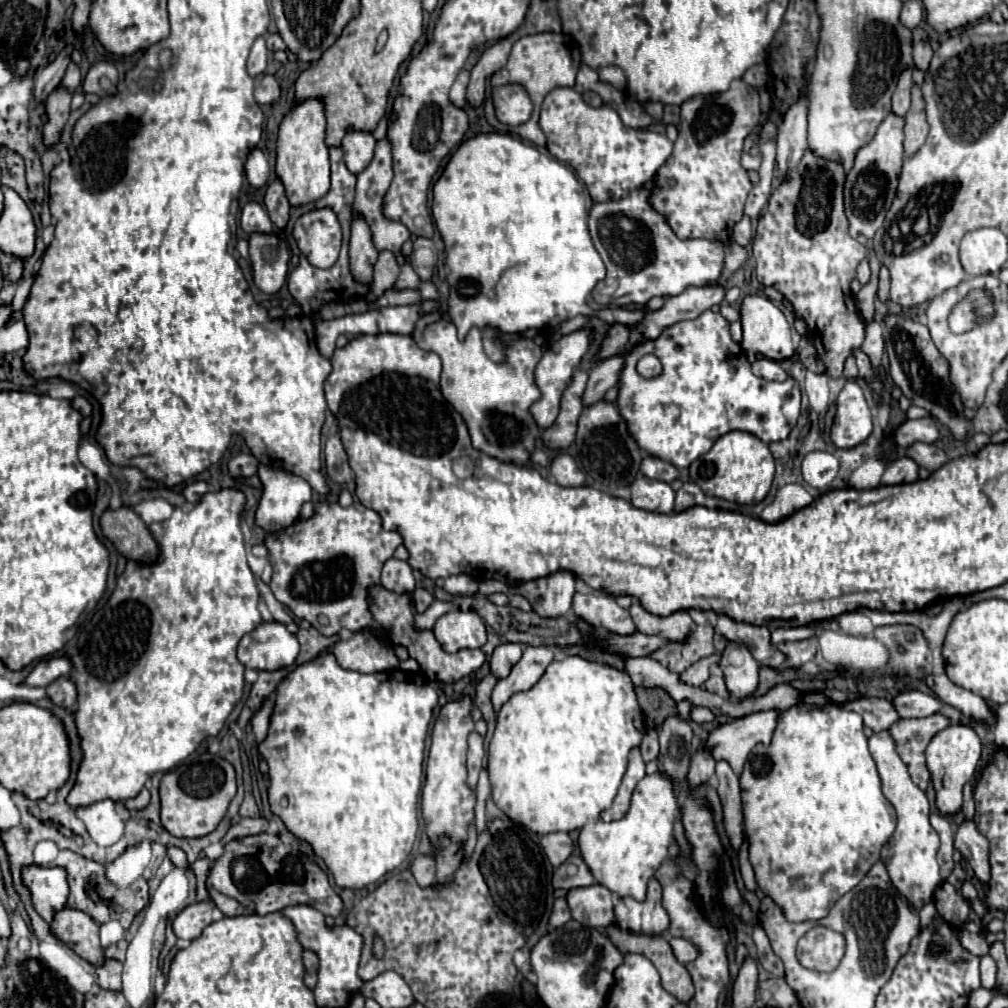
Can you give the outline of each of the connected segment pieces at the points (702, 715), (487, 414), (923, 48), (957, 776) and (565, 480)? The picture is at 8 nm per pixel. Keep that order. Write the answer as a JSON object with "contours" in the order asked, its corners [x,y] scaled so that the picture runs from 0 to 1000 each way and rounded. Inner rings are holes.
{"contours":[[[[688,701],[688,705],[685,707],[685,711],[687,711],[690,717],[704,717],[704,715],[710,713],[710,709],[708,709],[704,703],[700,703],[700,701]]],[[[423,311],[413,318],[409,328],[409,336],[417,346],[429,348],[438,356],[437,388],[440,396],[460,414],[468,441],[474,447],[504,459],[524,459],[534,436],[534,422],[526,412],[526,402],[536,394],[530,382],[530,364],[538,354],[538,346],[526,336],[516,336],[506,342],[500,360],[490,360],[478,346],[474,324],[468,324],[462,336],[456,338],[450,320],[444,316],[444,311]],[[425,316],[431,318],[425,320]]],[[[919,41],[909,43],[907,45],[907,66],[913,68],[913,70],[919,70],[921,64],[923,64],[923,59],[925,59],[923,43],[919,43]]],[[[942,719],[937,725],[929,727],[919,743],[919,761],[925,769],[925,779],[929,785],[929,801],[933,809],[946,809],[954,803],[954,781],[964,773],[968,757],[974,747],[972,731],[966,723],[956,719]]],[[[554,449],[546,459],[546,469],[554,481],[573,483],[579,481],[579,469],[573,465],[571,457],[563,449]]]]}

